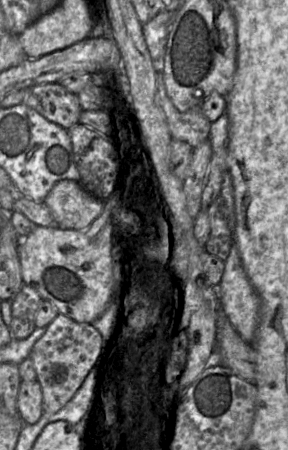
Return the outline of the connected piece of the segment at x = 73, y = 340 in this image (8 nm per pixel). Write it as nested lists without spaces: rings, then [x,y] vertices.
[[[59,313],[46,327],[29,354],[43,393],[43,412],[56,413],[75,395],[103,349],[100,332],[91,323],[79,323]]]

